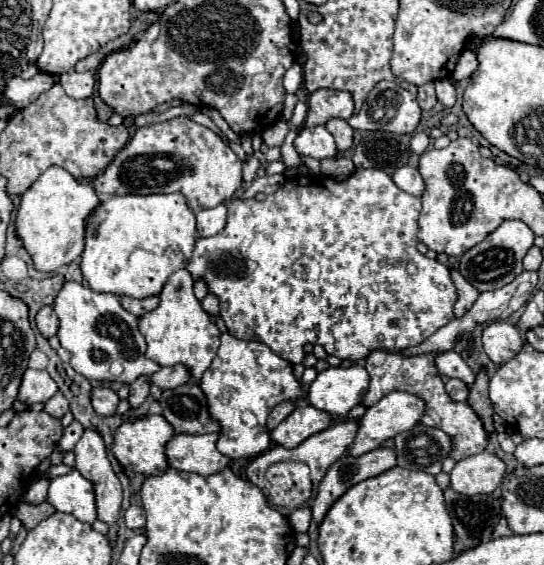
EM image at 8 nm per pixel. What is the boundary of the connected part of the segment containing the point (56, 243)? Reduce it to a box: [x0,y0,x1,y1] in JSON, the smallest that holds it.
[16,165,100,271]

